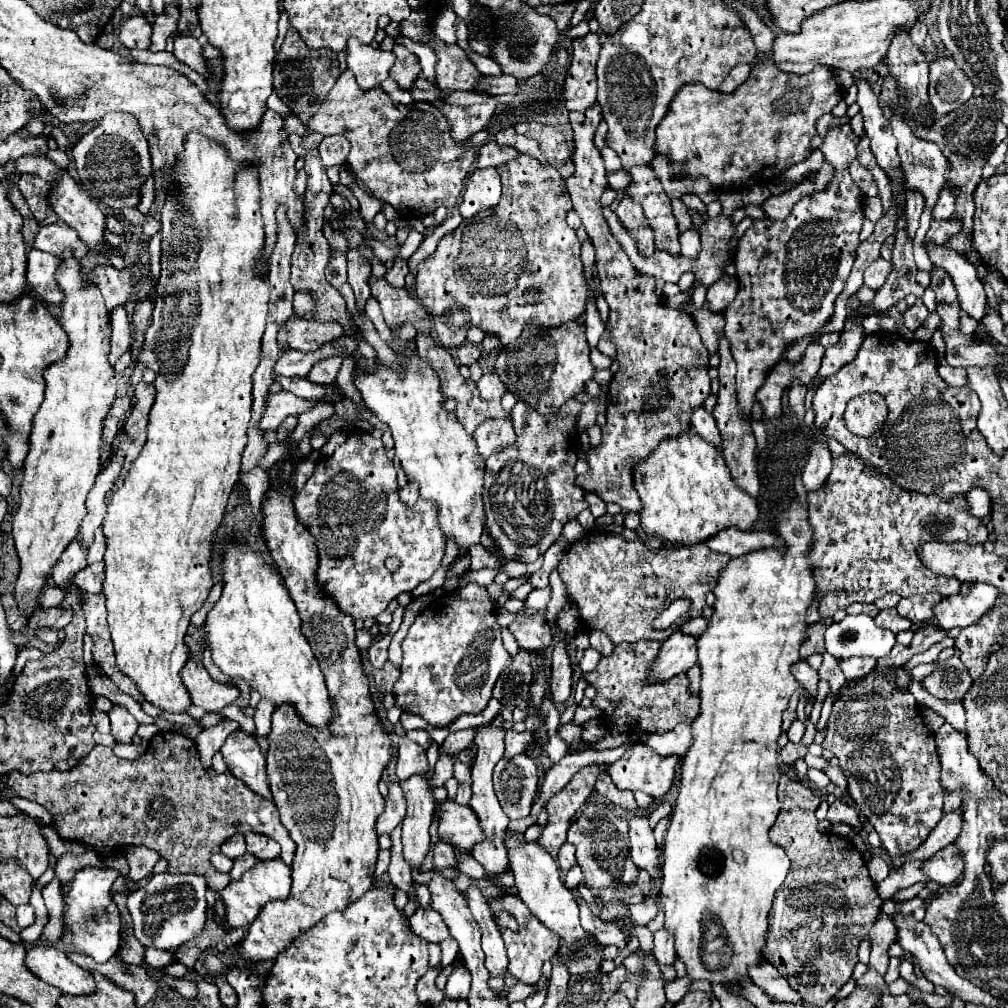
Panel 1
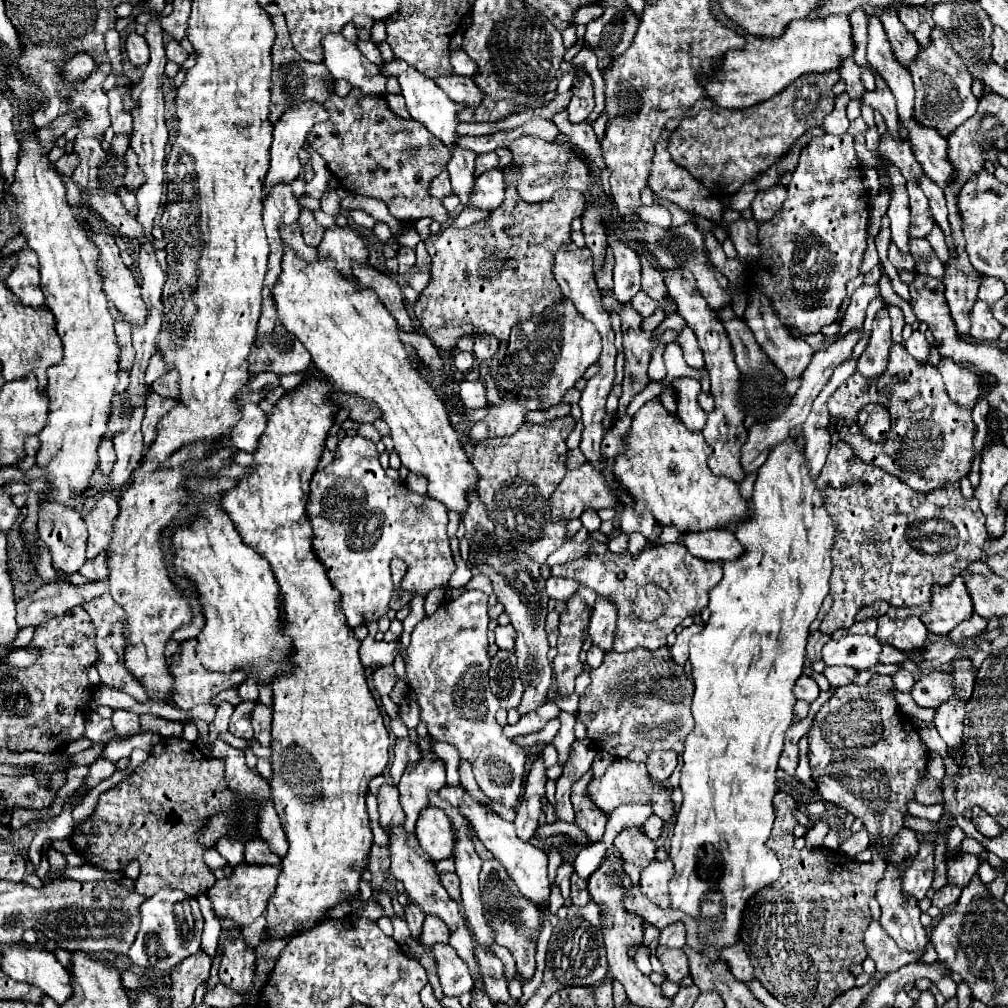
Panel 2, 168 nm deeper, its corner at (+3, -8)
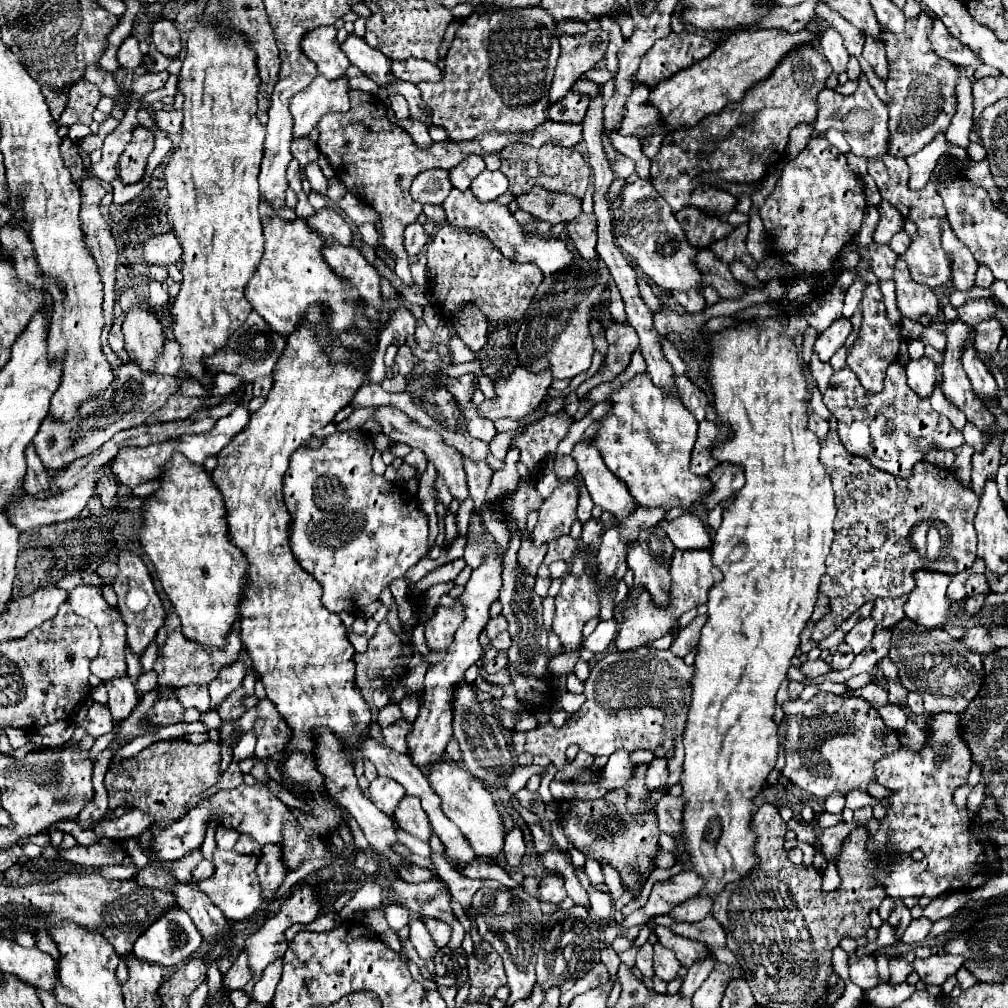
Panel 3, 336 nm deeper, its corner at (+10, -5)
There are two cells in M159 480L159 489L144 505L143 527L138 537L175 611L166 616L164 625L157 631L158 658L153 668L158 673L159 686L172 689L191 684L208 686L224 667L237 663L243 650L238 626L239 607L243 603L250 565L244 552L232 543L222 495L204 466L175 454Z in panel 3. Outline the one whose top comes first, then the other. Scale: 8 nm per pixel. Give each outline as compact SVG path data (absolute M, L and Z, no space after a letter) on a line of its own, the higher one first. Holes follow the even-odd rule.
M175 454L159 480L159 489L144 505L143 527L138 532L140 544L152 561L163 591L182 622L184 638L207 648L222 650L227 646L228 635L239 622L239 607L243 603L250 567L248 559L232 543L222 495L204 466L189 462L182 454Z
M176 612L166 616L164 625L157 631L155 643L158 645L158 658L153 668L158 673L157 682L159 686L170 686L172 689L191 686L191 684L208 686L224 667L237 663L240 652L243 650L238 625L234 626L233 632L228 635L227 646L222 650L215 650L215 648L207 648L185 639L182 633L182 622Z

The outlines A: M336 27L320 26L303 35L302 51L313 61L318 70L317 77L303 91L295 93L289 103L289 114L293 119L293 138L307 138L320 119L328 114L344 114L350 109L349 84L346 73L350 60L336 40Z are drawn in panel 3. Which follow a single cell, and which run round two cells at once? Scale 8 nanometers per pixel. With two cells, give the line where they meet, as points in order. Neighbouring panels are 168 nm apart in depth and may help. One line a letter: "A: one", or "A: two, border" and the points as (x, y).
A: two, border (318, 74), (322, 74), (328, 79), (335, 79), (341, 75), (344, 76)

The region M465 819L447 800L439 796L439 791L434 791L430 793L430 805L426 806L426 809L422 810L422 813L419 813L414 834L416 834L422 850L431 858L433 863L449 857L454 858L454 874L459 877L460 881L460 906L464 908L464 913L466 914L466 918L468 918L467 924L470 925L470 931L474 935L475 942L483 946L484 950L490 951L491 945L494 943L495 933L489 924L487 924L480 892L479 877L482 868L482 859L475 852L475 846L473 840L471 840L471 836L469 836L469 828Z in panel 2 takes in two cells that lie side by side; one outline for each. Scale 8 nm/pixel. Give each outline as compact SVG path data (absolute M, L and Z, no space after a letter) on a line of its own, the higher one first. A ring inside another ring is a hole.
M434 791L430 793L430 806L435 808L443 809L443 813L447 814L447 817L450 819L451 827L454 827L455 831L455 844L454 851L452 853L452 857L455 861L455 871L457 877L459 877L460 881L460 894L461 894L461 904L463 906L464 913L466 914L466 918L468 918L468 925L470 925L470 931L472 931L472 935L474 935L475 942L478 945L483 946L484 950L490 951L491 945L494 943L494 930L490 928L489 924L487 924L486 915L483 908L483 901L480 892L480 884L479 877L482 868L482 859L479 854L475 852L475 846L473 844L473 840L471 840L471 836L469 836L469 828L467 827L467 822L465 822L465 817L447 800L444 800L439 796L439 791Z
M426 806L426 809L419 813L414 834L433 863L452 857L455 831L443 809Z

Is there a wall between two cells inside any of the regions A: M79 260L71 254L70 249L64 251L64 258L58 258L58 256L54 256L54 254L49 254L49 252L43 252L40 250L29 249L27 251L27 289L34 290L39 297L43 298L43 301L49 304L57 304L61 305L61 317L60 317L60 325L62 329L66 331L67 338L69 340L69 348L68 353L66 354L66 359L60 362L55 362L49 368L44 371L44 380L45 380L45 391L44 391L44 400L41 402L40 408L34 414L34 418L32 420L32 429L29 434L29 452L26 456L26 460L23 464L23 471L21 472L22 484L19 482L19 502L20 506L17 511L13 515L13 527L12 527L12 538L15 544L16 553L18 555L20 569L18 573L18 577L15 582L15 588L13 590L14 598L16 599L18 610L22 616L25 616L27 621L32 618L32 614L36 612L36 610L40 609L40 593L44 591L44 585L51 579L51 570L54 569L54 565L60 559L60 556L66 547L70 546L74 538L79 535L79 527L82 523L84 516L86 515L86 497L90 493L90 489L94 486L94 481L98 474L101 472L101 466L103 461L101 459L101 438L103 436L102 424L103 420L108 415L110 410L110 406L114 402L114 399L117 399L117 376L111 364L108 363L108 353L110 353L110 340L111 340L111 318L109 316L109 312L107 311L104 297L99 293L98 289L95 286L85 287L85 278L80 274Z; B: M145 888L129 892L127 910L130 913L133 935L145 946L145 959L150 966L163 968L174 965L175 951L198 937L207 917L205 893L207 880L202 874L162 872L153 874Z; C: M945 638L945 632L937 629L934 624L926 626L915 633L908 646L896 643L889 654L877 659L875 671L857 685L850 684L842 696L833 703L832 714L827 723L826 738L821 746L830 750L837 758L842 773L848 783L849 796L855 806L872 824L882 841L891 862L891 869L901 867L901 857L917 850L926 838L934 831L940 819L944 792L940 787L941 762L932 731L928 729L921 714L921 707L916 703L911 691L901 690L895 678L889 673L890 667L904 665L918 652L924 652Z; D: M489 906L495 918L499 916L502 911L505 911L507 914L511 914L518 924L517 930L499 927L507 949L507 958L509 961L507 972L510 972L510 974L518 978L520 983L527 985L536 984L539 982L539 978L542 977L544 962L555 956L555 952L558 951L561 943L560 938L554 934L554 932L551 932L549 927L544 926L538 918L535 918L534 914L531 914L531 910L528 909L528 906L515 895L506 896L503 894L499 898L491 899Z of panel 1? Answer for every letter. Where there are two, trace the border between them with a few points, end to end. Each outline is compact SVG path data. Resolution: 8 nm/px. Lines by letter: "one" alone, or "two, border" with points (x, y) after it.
A: two, border (62, 260), (55, 273), (57, 284), (64, 295), (60, 302), (61, 304)
B: two, border (146, 948), (151, 946), (161, 949), (172, 949), (174, 951)
C: one
D: one

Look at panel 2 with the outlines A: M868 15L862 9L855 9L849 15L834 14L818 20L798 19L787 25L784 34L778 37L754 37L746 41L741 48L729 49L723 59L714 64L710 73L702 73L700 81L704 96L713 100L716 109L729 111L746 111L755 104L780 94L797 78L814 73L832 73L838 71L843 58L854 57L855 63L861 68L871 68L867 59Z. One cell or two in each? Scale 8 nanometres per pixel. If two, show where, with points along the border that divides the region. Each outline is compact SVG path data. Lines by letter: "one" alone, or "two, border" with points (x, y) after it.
A: two, border (849, 15), (852, 36), (854, 56)

